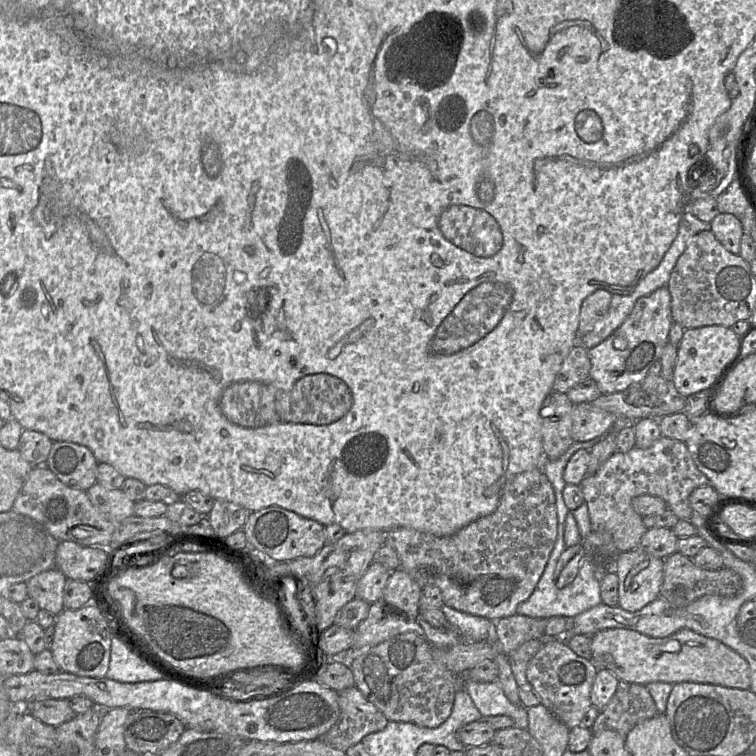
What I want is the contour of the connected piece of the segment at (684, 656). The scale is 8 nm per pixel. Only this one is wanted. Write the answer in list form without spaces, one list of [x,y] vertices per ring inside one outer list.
[[[604,629],[591,635],[590,648],[595,665],[611,671],[620,681],[641,685],[694,682],[750,689],[749,665],[741,655],[722,642],[689,629],[681,629],[665,638],[652,638],[630,629]]]

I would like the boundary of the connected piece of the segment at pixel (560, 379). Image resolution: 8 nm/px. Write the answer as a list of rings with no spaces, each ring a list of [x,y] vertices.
[[[577,343],[563,361],[553,384],[553,391],[566,393],[576,384],[589,379],[591,361],[588,349]]]

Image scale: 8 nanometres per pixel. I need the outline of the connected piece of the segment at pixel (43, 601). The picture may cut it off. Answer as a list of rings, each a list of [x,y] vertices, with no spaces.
[[[57,568],[41,572],[28,581],[28,597],[33,598],[40,609],[58,616],[64,610],[63,593],[66,576]]]

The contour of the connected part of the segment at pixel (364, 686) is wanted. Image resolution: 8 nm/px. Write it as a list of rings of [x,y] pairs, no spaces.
[[[406,632],[363,652],[357,652],[348,659],[355,686],[389,721],[411,722],[422,727],[436,728],[450,716],[455,692],[459,690],[458,675],[451,672],[443,662],[436,659],[436,648],[426,638],[415,632]]]

